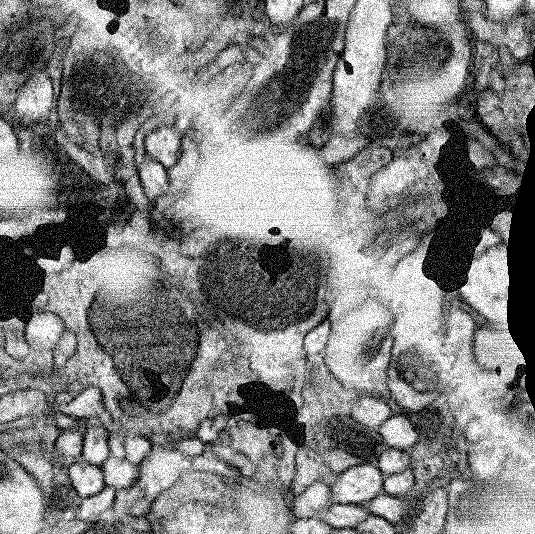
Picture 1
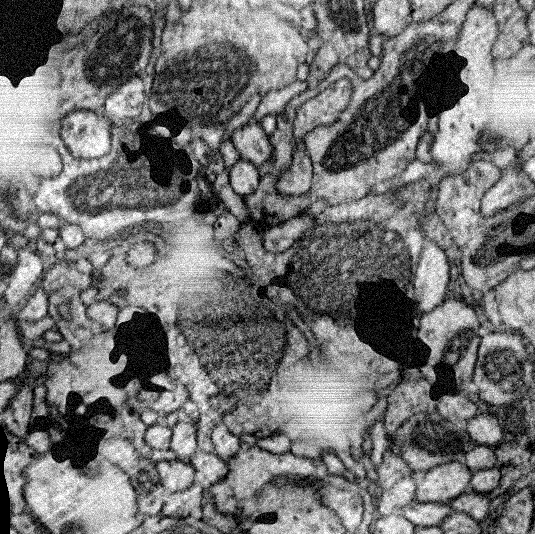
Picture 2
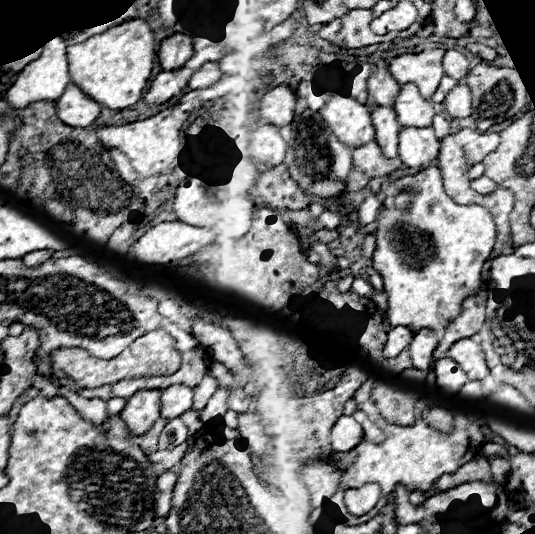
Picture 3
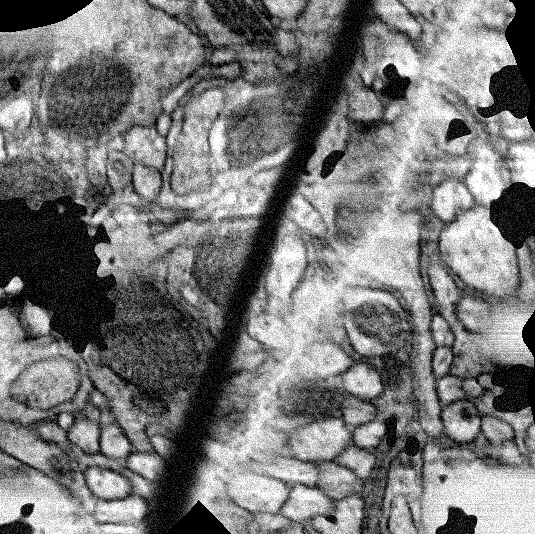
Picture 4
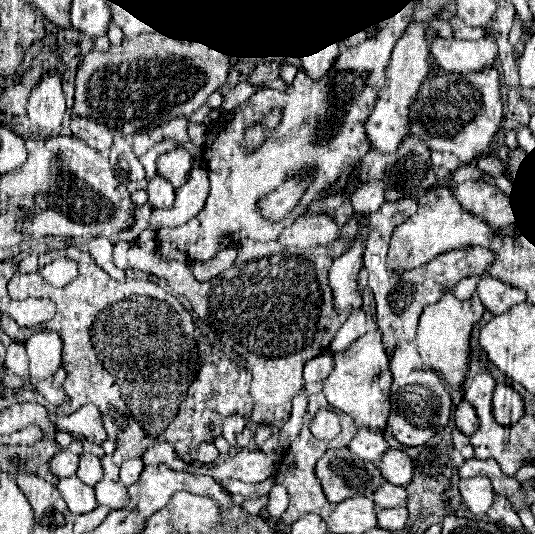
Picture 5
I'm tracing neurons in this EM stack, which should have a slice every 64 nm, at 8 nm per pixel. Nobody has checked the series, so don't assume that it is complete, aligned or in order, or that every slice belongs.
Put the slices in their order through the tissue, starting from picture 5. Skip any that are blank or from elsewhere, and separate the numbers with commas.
5, 1, 2, 3, 4

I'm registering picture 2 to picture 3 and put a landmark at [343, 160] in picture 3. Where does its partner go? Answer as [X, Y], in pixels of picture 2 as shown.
[410, 465]

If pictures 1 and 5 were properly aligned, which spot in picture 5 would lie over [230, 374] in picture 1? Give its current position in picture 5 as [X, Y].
[228, 399]

